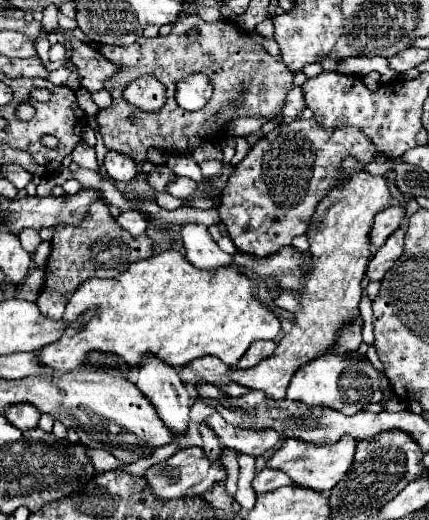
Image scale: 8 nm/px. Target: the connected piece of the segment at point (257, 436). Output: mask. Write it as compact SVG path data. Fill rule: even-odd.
M211 414L205 424L217 432L217 438L221 438L221 444L227 448L233 448L237 452L261 456L267 450L281 444L281 436L275 430L243 430L233 424L227 424L219 414Z

